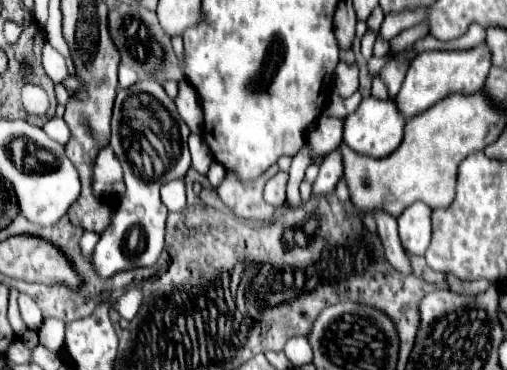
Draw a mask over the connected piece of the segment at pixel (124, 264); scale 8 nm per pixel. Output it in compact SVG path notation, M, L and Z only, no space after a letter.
M139 80L129 88L119 88L117 98L115 98L115 108L113 108L113 120L111 120L111 146L121 160L123 172L125 172L125 196L119 200L121 206L117 206L117 214L113 216L113 222L107 226L107 230L101 234L95 252L93 252L93 268L99 278L107 280L115 276L117 272L123 270L133 270L133 268L143 268L143 266L153 266L165 246L165 218L167 218L167 208L159 198L159 188L165 178L183 178L191 166L191 156L189 156L189 138L191 130L183 122L183 118L177 112L175 102L165 94L163 86L155 80Z

